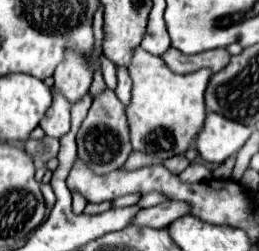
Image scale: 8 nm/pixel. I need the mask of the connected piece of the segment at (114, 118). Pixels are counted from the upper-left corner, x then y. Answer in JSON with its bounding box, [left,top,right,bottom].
[78,88,130,174]

